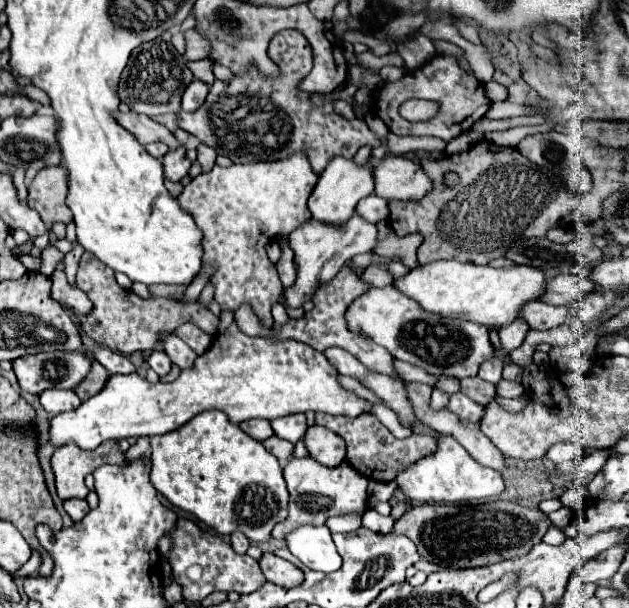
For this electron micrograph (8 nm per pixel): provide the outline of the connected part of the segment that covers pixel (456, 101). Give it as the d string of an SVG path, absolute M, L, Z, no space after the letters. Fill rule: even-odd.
M436 56L428 64L422 66L422 70L414 70L406 76L402 76L396 82L384 84L374 94L374 114L380 116L390 132L398 136L434 136L444 142L450 142L452 138L468 132L472 124L482 118L489 110L492 101L487 97L484 84L476 80L474 76L466 74L454 58ZM410 98L424 98L424 100L436 100L440 102L440 112L426 122L408 122L398 114L400 104L404 104Z

